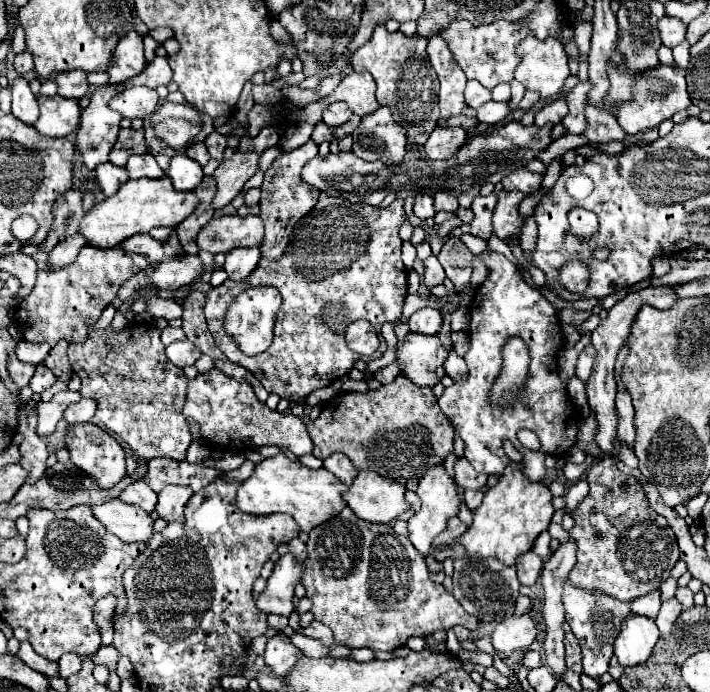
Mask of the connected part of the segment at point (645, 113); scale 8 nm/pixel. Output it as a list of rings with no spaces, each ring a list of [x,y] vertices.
[[[659,64],[655,68],[635,72],[631,92],[633,92],[631,100],[611,104],[611,112],[617,116],[617,122],[631,136],[649,128],[657,128],[663,120],[671,118],[675,112],[691,106],[687,86],[685,86],[685,70],[679,68],[677,64],[671,64],[671,66]]]

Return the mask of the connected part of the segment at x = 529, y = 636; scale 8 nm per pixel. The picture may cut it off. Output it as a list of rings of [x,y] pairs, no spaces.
[[[529,614],[509,616],[495,626],[491,632],[491,644],[501,656],[511,656],[513,652],[527,650],[537,636],[537,626]]]

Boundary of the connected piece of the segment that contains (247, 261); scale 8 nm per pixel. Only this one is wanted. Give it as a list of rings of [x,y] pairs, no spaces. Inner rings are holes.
[[[235,248],[233,252],[227,254],[223,268],[229,274],[229,278],[237,282],[247,278],[257,268],[259,260],[261,260],[259,248]]]

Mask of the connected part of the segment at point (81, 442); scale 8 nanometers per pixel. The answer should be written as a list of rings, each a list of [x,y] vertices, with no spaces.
[[[75,424],[73,432],[67,434],[65,442],[73,464],[87,472],[99,488],[113,488],[119,480],[125,478],[125,452],[121,444],[115,438],[111,438],[105,430],[97,428],[95,424]]]

